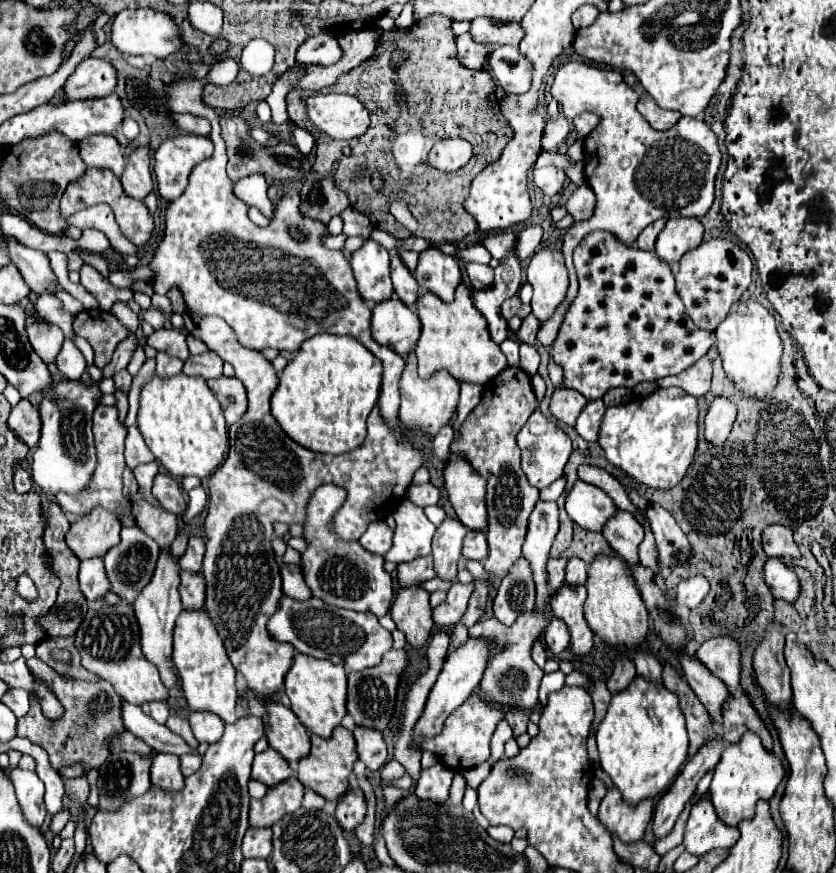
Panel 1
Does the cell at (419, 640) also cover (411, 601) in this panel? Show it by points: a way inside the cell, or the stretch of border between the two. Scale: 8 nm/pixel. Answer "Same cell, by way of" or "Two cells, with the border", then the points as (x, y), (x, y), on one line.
Same cell, by way of (412, 621)

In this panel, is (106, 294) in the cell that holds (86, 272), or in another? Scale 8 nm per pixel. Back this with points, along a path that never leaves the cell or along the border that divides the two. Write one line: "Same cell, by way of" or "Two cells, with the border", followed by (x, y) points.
Same cell, by way of (95, 282)

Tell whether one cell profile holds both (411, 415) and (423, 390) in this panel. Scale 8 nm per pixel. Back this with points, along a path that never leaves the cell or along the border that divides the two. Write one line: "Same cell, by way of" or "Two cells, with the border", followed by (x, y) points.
Same cell, by way of (420, 403)

